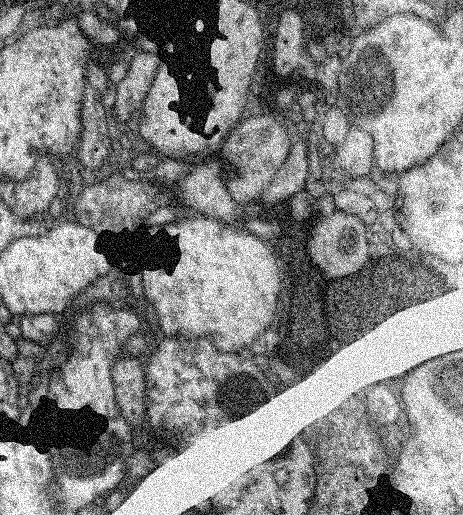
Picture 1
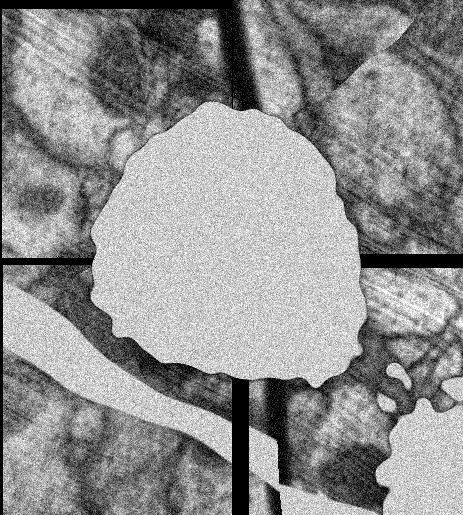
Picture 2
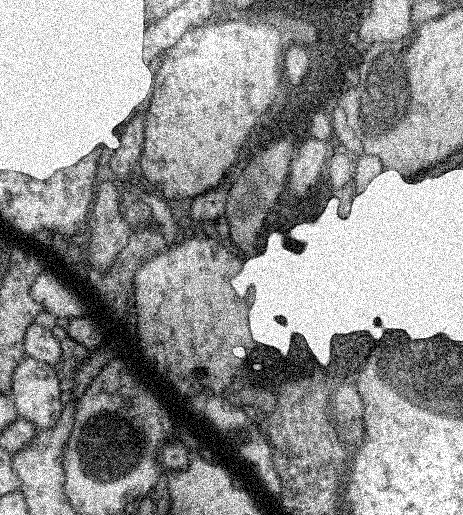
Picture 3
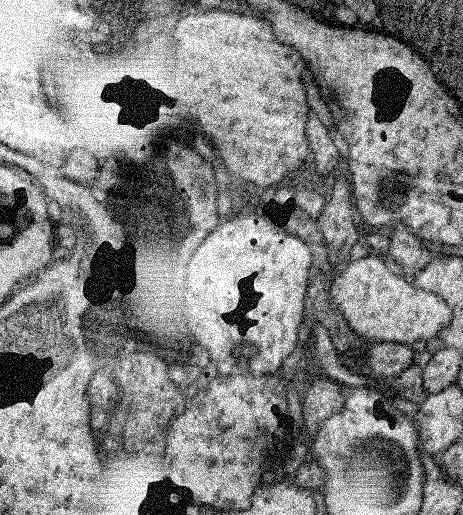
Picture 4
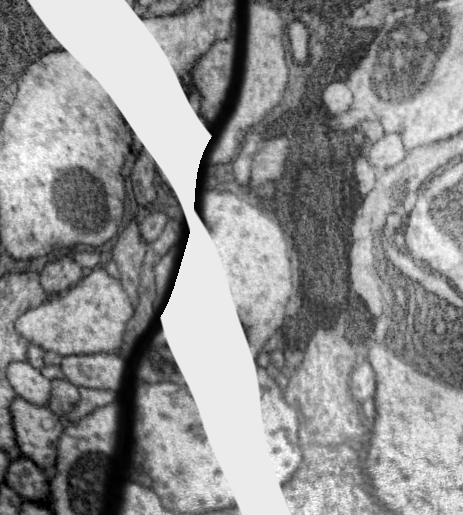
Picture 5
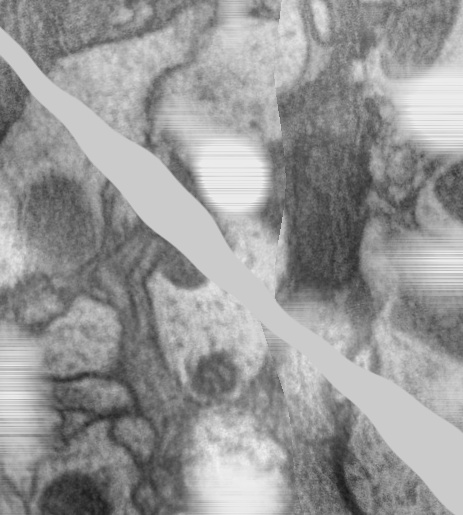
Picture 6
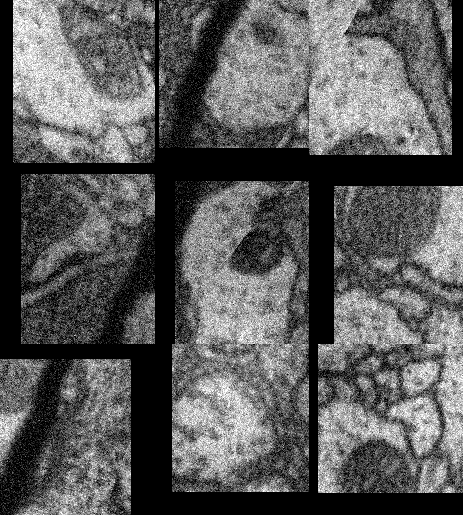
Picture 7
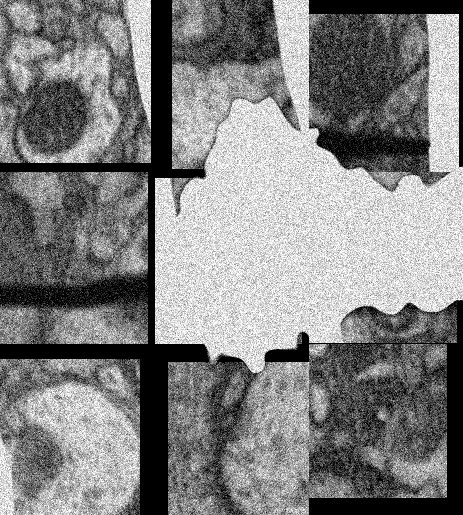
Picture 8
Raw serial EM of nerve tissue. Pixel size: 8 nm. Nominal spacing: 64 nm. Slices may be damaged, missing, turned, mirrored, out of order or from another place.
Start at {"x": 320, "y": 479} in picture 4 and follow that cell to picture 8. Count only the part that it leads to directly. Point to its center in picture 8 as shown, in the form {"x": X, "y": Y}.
{"x": 120, "y": 88}

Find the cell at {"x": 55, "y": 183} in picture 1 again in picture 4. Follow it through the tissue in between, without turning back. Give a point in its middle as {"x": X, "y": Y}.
{"x": 407, "y": 251}

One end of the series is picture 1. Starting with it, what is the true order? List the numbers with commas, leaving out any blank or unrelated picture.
1, 2, 3, 4, 5, 6, 7, 8

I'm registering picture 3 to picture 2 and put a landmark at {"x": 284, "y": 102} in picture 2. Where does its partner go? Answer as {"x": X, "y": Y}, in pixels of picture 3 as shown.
{"x": 160, "y": 147}

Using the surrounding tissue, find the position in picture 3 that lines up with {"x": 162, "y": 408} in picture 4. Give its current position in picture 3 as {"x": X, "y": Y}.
{"x": 279, "y": 429}

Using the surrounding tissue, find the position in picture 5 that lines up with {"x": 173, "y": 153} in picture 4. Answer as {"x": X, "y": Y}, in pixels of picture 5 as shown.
{"x": 289, "y": 137}

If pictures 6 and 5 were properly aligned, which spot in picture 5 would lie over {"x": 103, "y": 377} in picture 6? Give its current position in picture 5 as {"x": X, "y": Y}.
{"x": 115, "y": 359}

